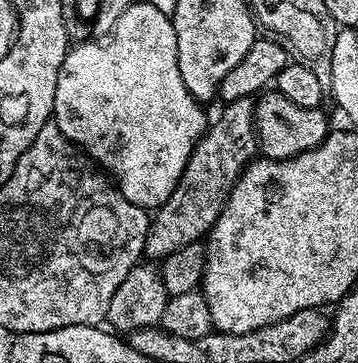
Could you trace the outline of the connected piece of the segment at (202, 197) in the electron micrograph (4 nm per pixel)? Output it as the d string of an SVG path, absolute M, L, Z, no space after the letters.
M241 98L232 104L223 104L220 109L219 117L216 120L214 117L208 123L207 131L195 145L193 154L187 163L187 168L181 174L173 194L163 205L154 209L153 215L150 217L143 251L152 261L162 262L169 254L173 254L173 250L181 250L181 246L200 243L217 222L233 186L239 181L239 175L243 173L243 169L252 160L256 159L255 106L252 98Z

